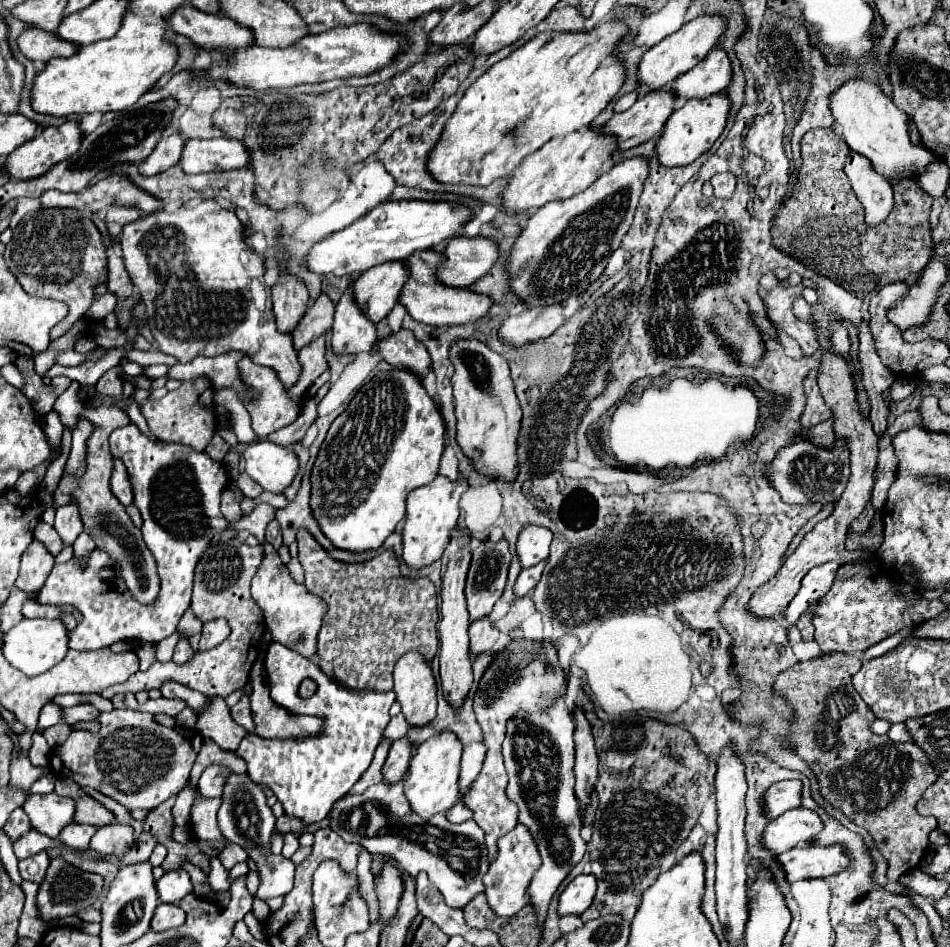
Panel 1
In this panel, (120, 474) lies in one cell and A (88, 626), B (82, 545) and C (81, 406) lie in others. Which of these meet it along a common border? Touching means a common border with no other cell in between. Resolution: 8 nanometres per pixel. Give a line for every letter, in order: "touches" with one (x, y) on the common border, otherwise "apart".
A: touches (127, 476)
B: apart
C: touches (110, 486)

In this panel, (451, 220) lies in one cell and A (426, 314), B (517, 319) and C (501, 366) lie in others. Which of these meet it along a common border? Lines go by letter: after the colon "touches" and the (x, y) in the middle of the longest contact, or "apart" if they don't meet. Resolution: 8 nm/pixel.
A: touches (415, 251)
B: apart
C: apart

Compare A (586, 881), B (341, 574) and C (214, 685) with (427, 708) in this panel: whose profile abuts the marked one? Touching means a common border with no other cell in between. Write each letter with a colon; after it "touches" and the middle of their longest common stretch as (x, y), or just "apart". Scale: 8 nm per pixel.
A: apart
B: touches (402, 655)
C: apart

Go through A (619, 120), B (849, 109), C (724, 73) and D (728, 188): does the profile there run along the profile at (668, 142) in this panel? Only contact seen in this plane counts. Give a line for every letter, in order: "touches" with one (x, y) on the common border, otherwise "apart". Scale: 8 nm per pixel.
A: touches (666, 122)
B: apart
C: touches (701, 97)
D: apart

